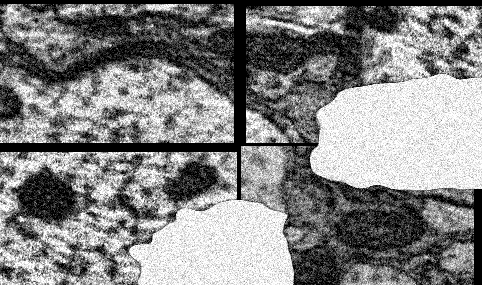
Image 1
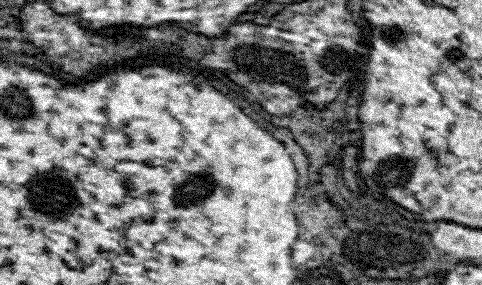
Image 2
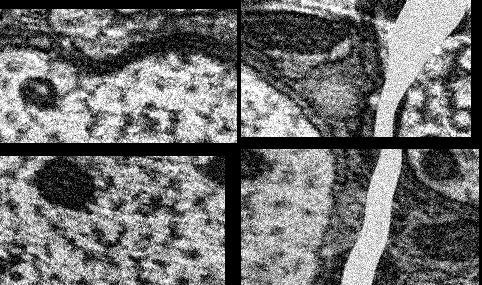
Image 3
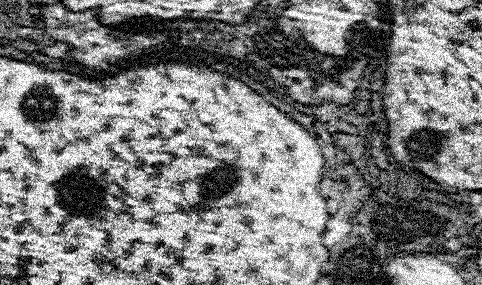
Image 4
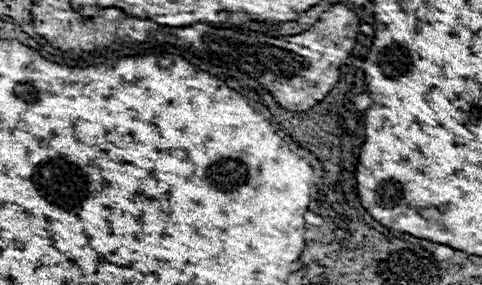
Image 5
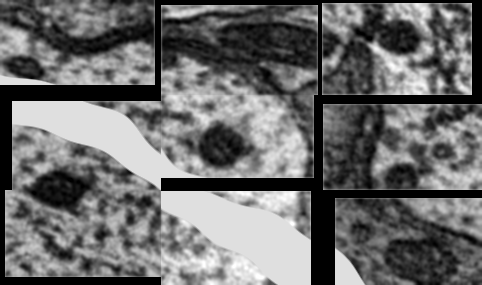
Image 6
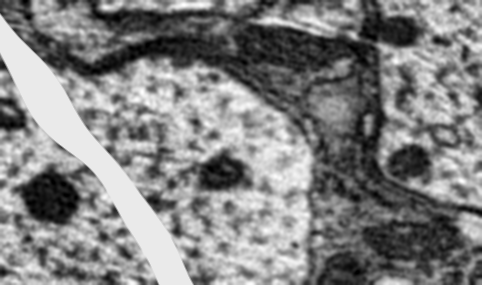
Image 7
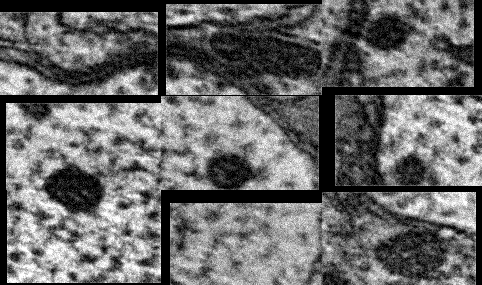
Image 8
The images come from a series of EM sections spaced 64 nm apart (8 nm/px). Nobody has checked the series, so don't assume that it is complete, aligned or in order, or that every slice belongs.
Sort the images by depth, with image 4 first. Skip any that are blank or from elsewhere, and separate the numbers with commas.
4, 2, 1, 7, 3, 6, 8, 5

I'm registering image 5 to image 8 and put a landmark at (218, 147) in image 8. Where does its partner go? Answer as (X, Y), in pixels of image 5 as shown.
(214, 152)

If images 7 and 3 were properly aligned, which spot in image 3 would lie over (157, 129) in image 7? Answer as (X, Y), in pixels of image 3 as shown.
(166, 126)

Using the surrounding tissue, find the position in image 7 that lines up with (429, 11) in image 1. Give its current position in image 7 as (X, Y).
(444, 26)

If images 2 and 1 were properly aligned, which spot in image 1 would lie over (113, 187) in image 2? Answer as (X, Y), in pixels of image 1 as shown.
(103, 188)

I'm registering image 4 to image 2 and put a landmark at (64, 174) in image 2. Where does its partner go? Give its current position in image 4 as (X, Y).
(94, 169)

